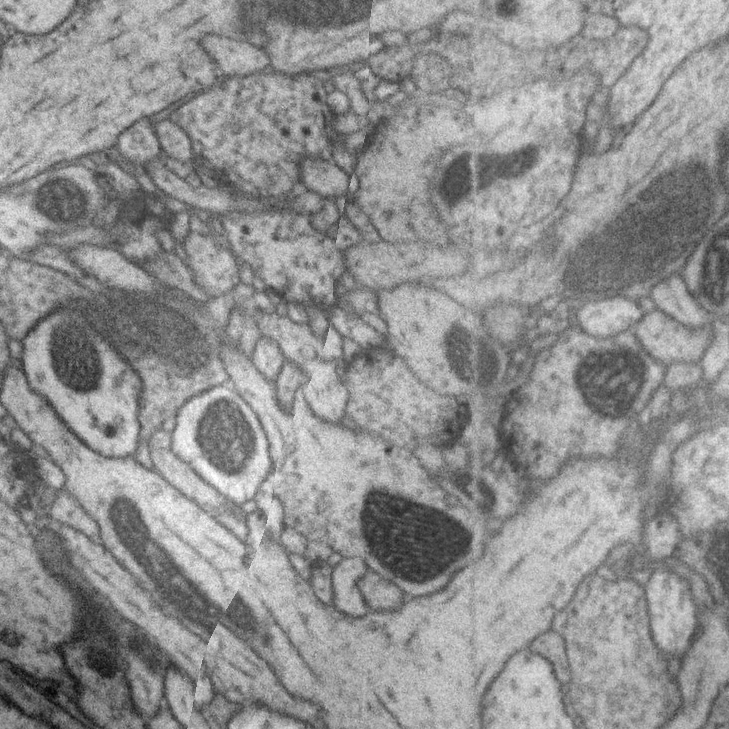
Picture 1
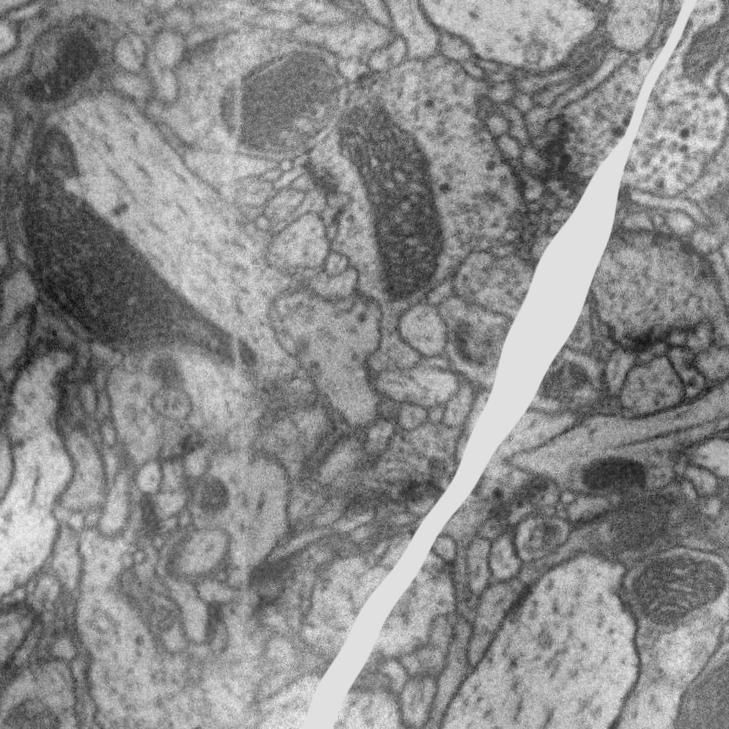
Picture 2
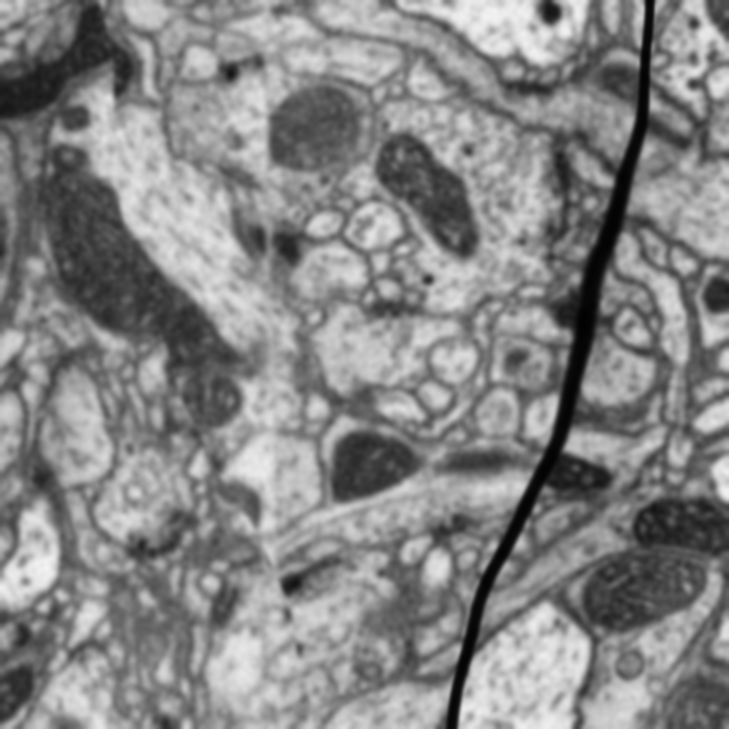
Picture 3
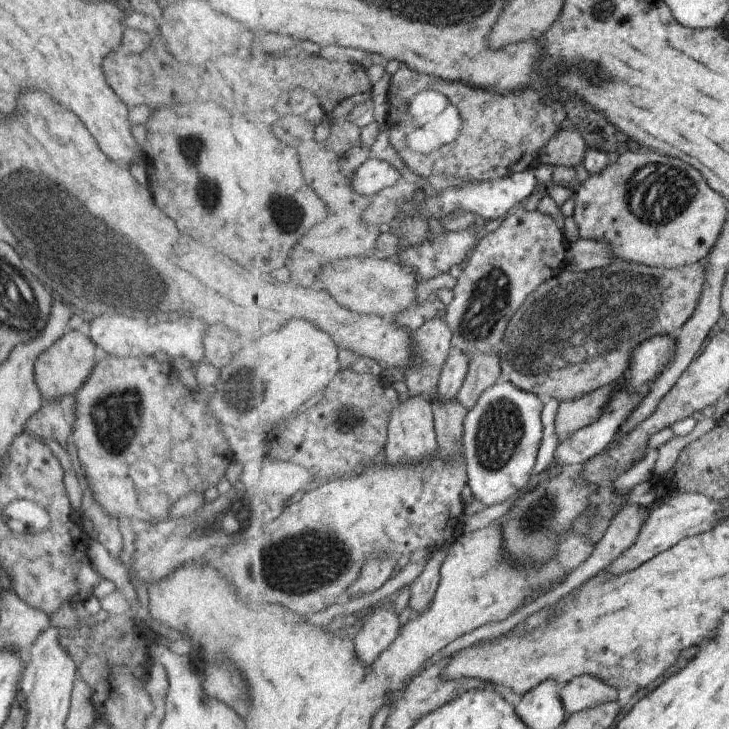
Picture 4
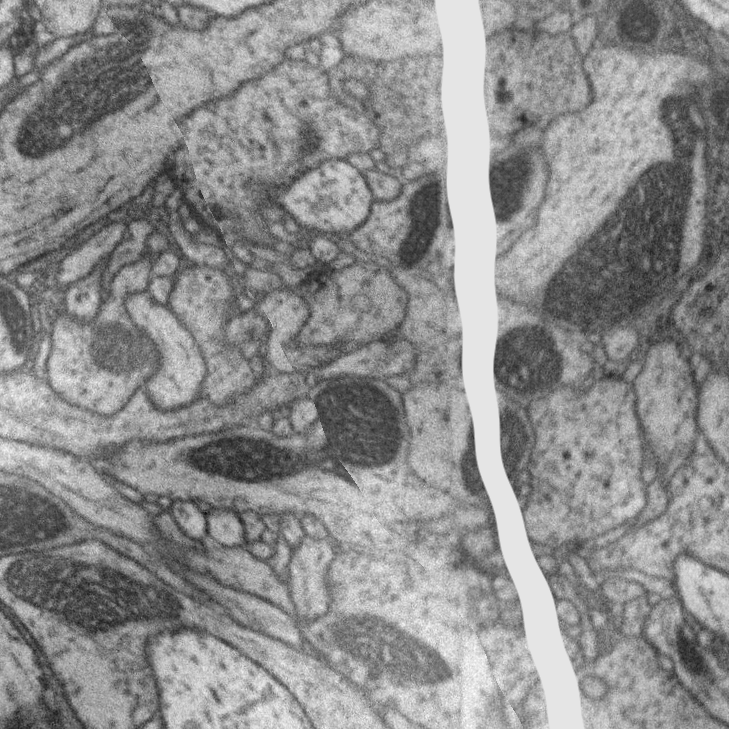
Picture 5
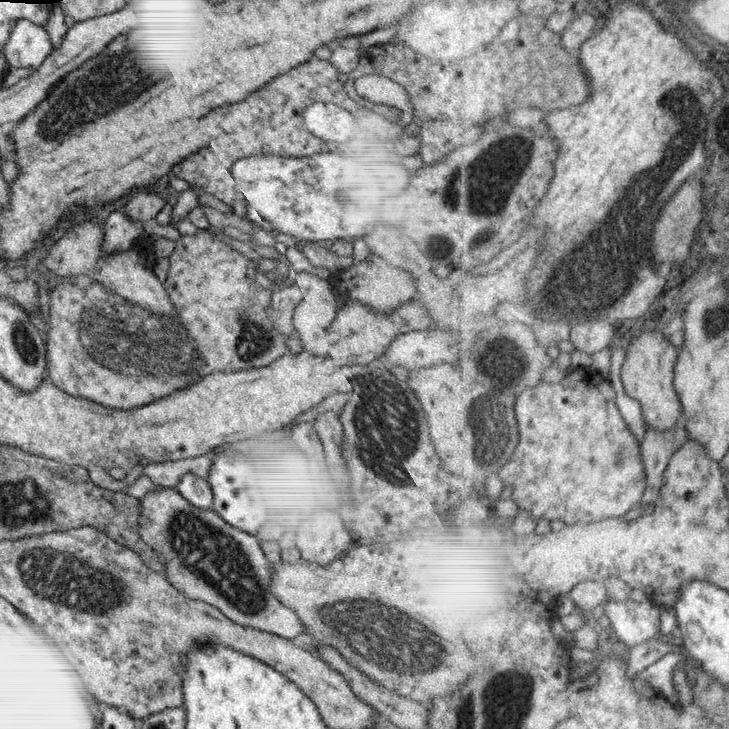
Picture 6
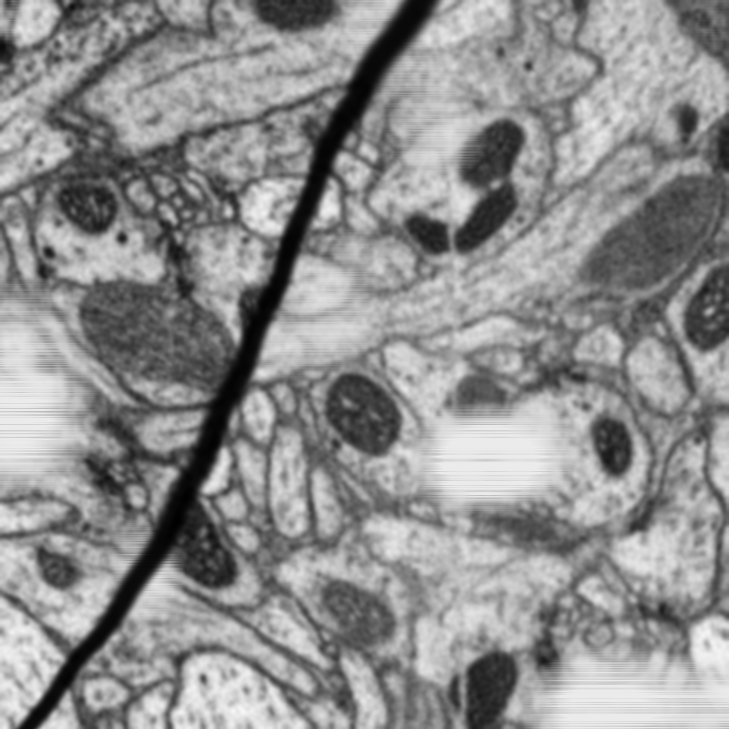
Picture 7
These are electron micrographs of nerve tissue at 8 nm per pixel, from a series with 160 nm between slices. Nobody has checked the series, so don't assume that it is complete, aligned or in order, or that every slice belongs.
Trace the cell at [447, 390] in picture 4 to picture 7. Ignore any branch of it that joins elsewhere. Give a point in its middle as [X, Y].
[259, 415]

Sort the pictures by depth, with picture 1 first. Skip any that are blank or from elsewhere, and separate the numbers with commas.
1, 4, 7, 6, 5, 3, 2

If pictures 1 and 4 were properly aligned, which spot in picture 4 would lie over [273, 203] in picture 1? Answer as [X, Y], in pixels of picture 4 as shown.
[452, 190]

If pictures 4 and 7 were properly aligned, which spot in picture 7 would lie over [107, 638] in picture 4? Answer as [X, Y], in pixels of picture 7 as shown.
[613, 634]

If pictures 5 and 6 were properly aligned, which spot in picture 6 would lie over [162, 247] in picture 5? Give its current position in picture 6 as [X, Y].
[167, 244]

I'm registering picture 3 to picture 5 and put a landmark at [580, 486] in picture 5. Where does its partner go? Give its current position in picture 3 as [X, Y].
[155, 486]

